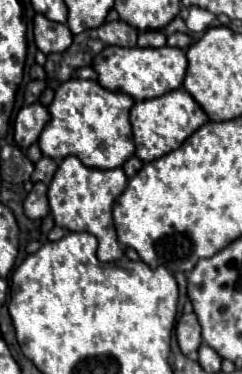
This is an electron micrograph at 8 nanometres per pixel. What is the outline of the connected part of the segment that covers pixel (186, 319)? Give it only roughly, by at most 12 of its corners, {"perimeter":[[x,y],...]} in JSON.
{"perimeter":[[183,314],[177,322],[181,352],[201,346],[201,324],[195,316]]}

